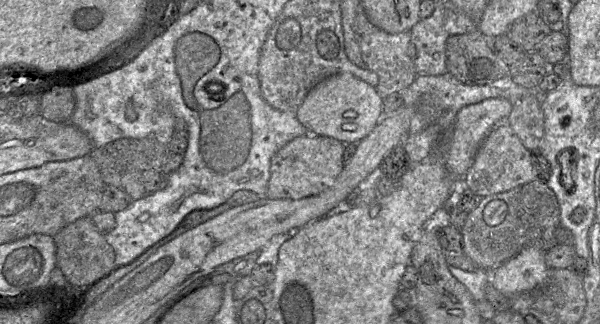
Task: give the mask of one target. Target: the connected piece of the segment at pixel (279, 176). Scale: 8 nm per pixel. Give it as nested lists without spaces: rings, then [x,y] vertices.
[[[307,130],[304,136],[291,140],[271,158],[266,197],[298,200],[319,194],[333,184],[343,170],[344,150],[345,144],[341,141]]]

